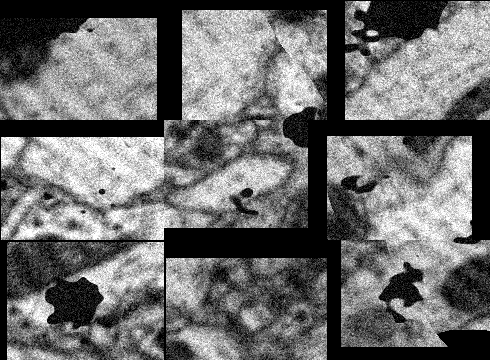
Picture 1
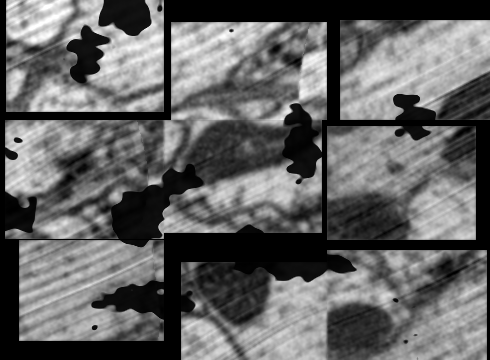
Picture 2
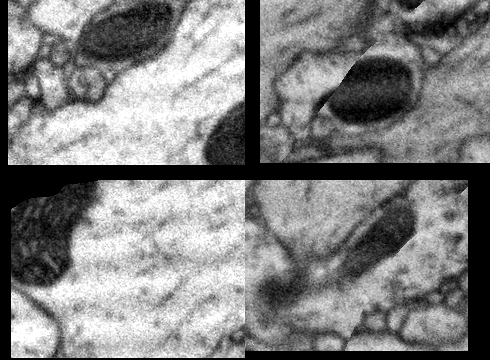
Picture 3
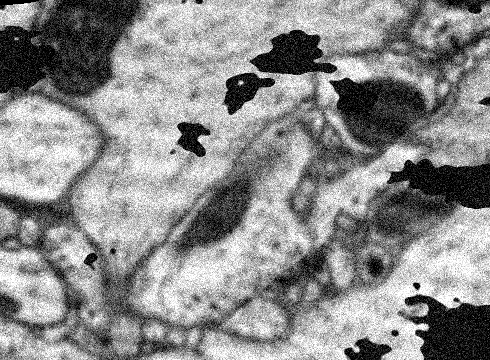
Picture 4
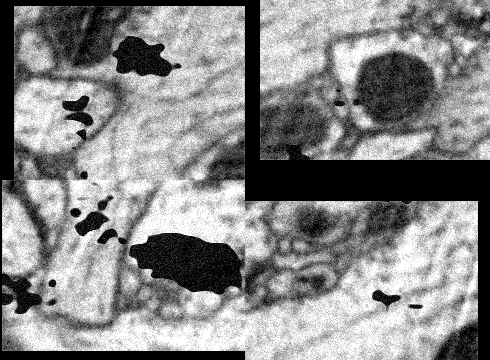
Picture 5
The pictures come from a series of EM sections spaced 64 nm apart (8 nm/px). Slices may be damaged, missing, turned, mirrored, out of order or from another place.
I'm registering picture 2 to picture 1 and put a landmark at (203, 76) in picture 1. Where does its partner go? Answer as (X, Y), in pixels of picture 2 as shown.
(58, 304)

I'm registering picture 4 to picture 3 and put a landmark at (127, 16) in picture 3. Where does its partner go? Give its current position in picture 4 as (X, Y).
(411, 193)

